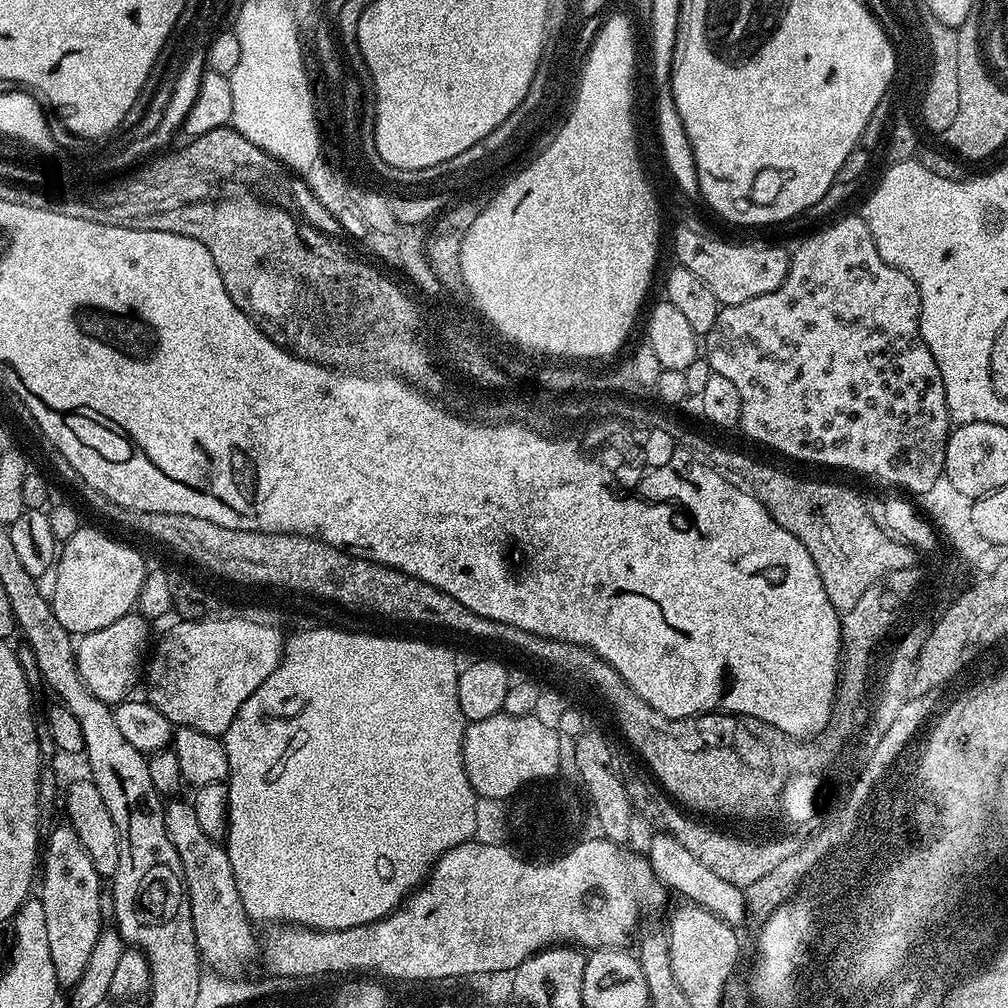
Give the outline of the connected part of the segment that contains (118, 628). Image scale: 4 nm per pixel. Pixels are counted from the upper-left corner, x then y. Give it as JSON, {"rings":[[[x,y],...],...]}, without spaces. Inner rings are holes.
{"rings":[[[129,614],[118,618],[110,626],[102,630],[87,632],[79,637],[78,652],[81,657],[88,656],[88,664],[92,667],[90,684],[96,696],[102,702],[113,706],[129,699],[136,688],[136,683],[142,680],[142,665],[146,660],[148,648],[149,621],[139,614]],[[144,651],[145,656],[144,656]],[[141,663],[141,664],[140,664]]]}

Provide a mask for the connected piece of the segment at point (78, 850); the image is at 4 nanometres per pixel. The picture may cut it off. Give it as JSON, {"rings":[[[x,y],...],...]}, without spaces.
{"rings":[[[61,822],[49,836],[47,833],[46,843],[42,848],[42,875],[38,880],[38,898],[42,902],[42,914],[46,914],[46,942],[50,946],[50,962],[54,962],[54,974],[60,986],[73,986],[78,983],[90,961],[91,951],[99,941],[102,931],[100,911],[103,908],[105,911],[106,908],[105,901],[104,904],[100,901],[100,884],[102,877],[94,866],[92,856],[82,846],[71,824]]]}

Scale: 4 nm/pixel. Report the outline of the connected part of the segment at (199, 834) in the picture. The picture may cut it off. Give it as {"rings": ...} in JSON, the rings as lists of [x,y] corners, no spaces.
{"rings":[[[172,798],[165,803],[166,834],[170,834],[170,842],[174,842],[174,850],[178,850],[182,862],[200,959],[209,969],[217,967],[228,972],[237,969],[243,973],[247,960],[255,952],[257,955],[258,936],[252,933],[253,921],[242,906],[242,894],[238,894],[238,882],[234,882],[227,847],[221,841],[212,840],[198,826],[197,815],[187,799],[178,799]]]}

